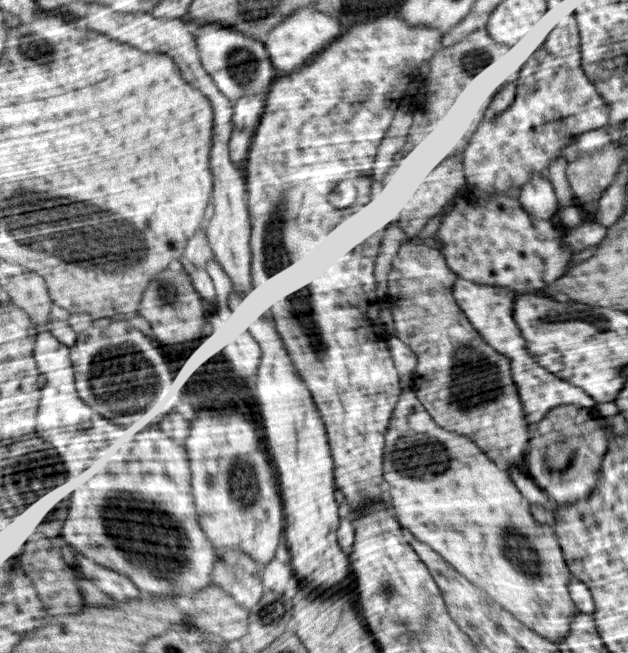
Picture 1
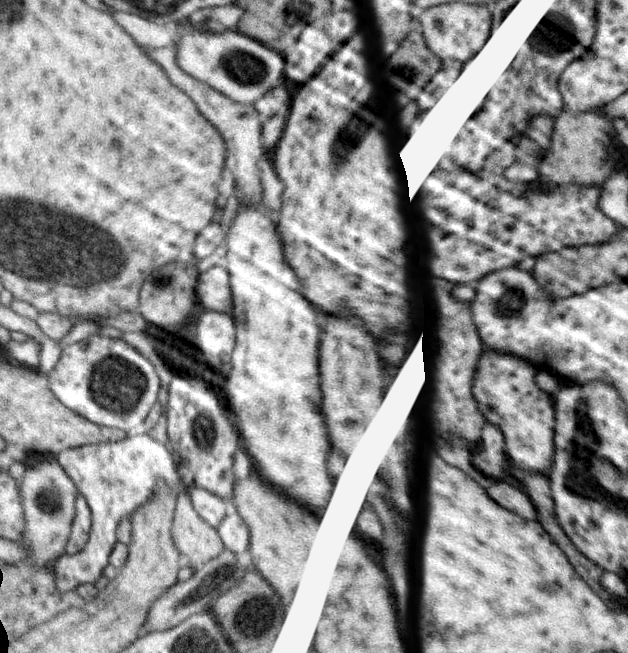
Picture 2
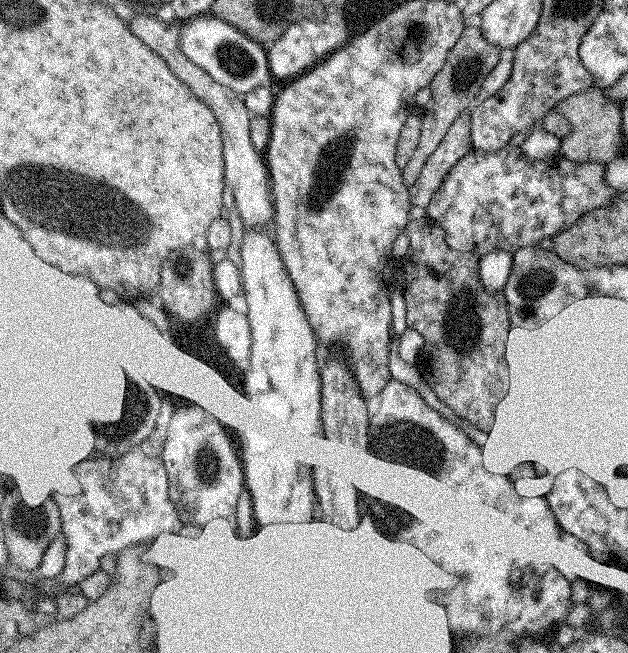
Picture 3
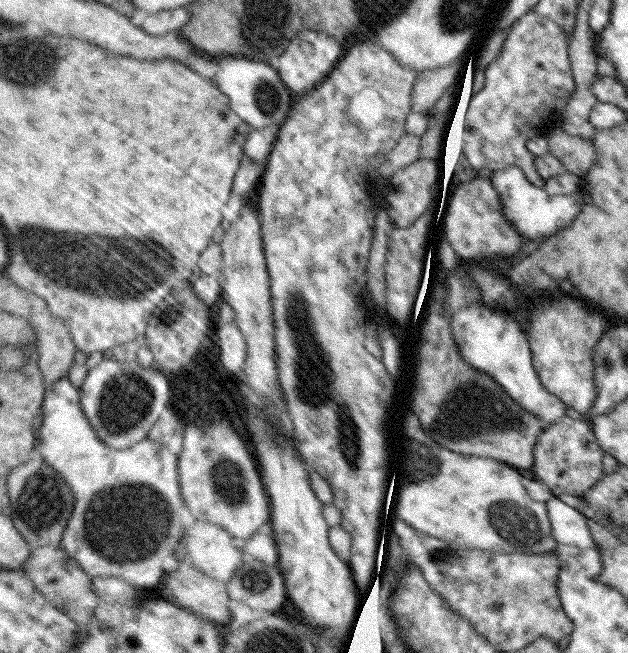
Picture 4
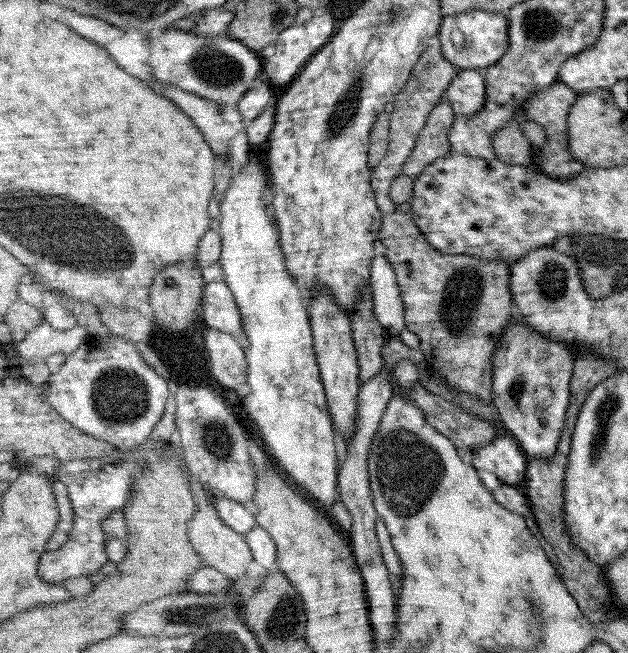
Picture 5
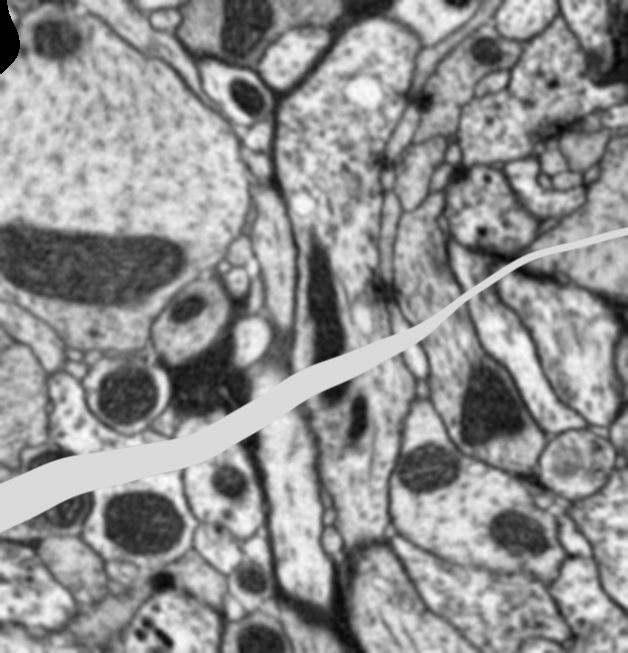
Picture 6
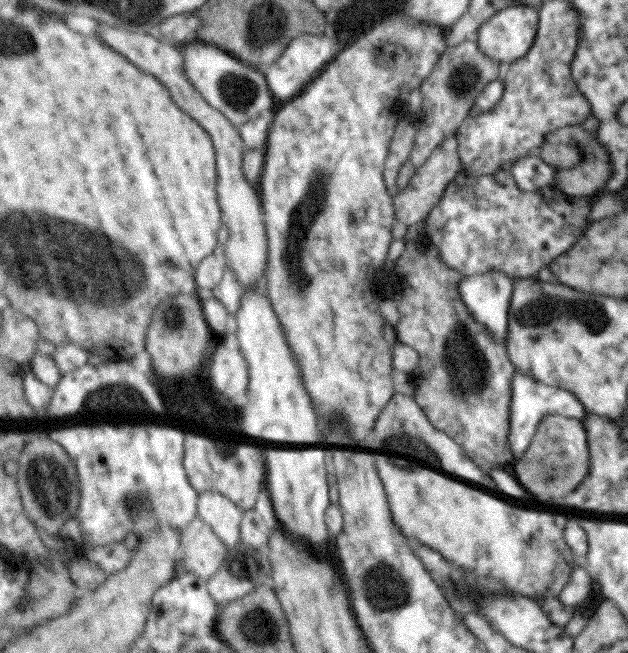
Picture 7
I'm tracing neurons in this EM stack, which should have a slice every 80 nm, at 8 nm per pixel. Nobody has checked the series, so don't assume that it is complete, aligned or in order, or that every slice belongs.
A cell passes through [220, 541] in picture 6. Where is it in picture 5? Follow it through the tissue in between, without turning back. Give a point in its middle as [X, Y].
[242, 518]

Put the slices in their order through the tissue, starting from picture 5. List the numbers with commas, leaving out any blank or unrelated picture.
5, 2, 3, 7, 1, 6, 4

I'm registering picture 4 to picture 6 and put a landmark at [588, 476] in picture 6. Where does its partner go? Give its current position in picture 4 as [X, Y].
[577, 465]

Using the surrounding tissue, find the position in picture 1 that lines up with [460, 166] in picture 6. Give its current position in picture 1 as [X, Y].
[467, 198]

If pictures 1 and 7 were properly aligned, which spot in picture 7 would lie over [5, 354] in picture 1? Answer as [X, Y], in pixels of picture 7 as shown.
[0, 401]

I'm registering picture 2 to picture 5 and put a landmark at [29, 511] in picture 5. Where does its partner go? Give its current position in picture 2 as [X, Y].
[45, 512]

